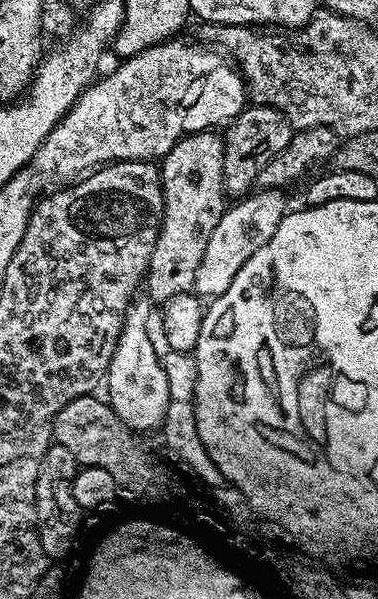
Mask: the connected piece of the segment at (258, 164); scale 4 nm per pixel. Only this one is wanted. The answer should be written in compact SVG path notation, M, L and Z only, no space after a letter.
M251 104L228 123L226 130L223 134L223 177L228 193L241 196L256 185L260 169L291 141L293 125L277 108L266 104Z

